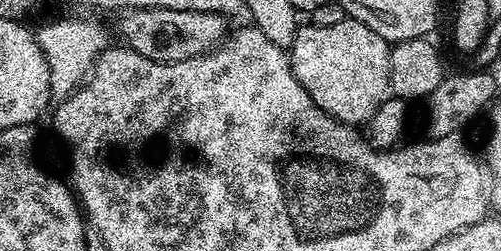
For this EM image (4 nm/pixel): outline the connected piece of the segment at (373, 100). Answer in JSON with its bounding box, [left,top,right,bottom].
[287,16,391,124]

